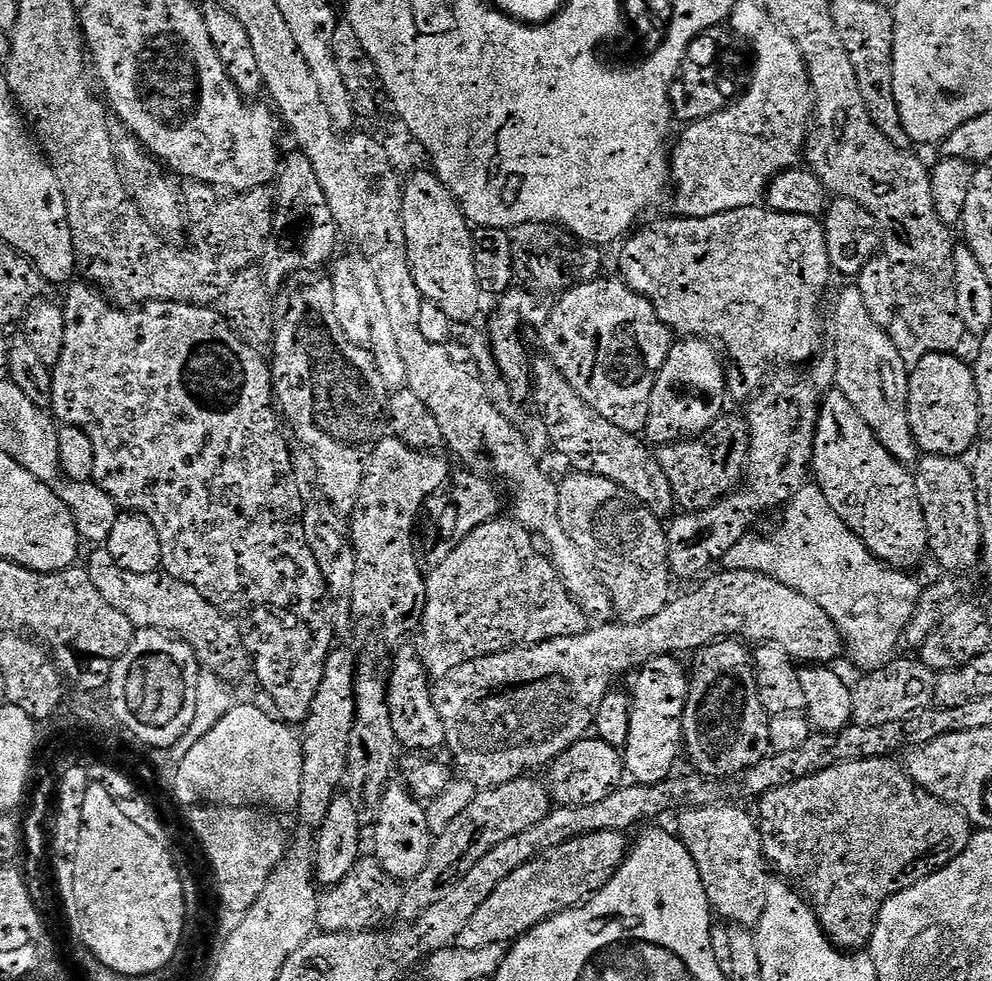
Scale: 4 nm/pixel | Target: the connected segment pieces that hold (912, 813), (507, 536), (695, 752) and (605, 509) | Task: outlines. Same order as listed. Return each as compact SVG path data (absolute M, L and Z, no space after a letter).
M886 756L834 762L826 770L810 774L790 786L770 790L758 800L760 837L769 865L803 893L822 927L836 916L840 924L848 920L844 928L856 928L852 950L864 950L871 945L880 907L891 896L922 882L922 878L958 858L958 854L968 849L974 833L972 821L961 809L916 784L905 765L896 762Z
M497 518L491 520L488 524L478 526L478 530L474 530L465 540L459 541L455 545L456 548L436 569L431 573L427 573L426 579L428 581L428 589L426 590L426 610L424 611L424 618L422 621L422 629L424 628L424 652L422 648L422 659L424 667L428 669L429 675L434 678L450 676L456 673L458 666L462 666L466 662L476 660L476 652L504 652L507 648L518 648L527 646L529 644L541 644L547 640L554 638L566 638L567 636L582 634L586 631L586 613L581 604L577 604L576 599L568 592L564 581L561 580L559 572L556 571L552 565L551 559L547 555L539 556L536 553L536 548L532 545L534 541L533 533L528 529L523 528L520 524L516 523L515 519Z
M738 662L738 666L732 666L732 670L720 670L712 682L702 684L700 692L700 702L696 706L686 706L684 711L683 751L692 759L691 767L701 776L707 776L716 782L724 782L727 776L739 778L746 770L750 770L750 766L762 762L771 749L770 717L758 694L752 662Z
M575 470L569 473L569 476L564 481L561 479L558 484L558 510L564 533L572 537L582 554L588 556L593 568L600 573L615 615L620 615L617 617L621 621L637 624L640 620L654 618L654 614L658 614L669 604L668 583L673 583L674 580L672 573L668 571L668 533L661 517L653 514L646 505L609 478Z

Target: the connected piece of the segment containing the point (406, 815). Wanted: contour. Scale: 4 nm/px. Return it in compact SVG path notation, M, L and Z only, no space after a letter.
M389 783L381 798L381 804L375 811L376 849L374 849L374 855L386 870L386 874L390 874L401 882L411 882L418 878L418 874L426 870L434 837L427 826L425 805L416 799L403 783L396 783Z

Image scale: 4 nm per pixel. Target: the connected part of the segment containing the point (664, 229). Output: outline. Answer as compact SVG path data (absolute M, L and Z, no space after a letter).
M767 206L755 208L739 208L722 214L714 214L710 218L671 218L672 220L656 220L653 224L637 227L623 241L624 249L620 252L620 272L624 283L629 284L639 296L645 296L654 306L660 321L671 328L677 337L703 337L715 342L732 359L740 380L746 387L756 390L769 379L768 371L775 364L784 364L789 360L792 364L811 361L821 351L820 345L820 307L824 304L824 295L828 292L828 279L834 276L830 255L827 254L827 240L824 237L824 225L815 216L799 216L798 214L782 214L773 212Z

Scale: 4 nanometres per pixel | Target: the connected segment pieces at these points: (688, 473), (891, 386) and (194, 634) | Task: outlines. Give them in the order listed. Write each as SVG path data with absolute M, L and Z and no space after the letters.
M723 414L700 435L663 445L658 457L662 469L670 478L675 503L685 513L690 513L701 512L723 500L728 493L736 491L744 479L744 469L748 467L749 450L750 430L747 419L743 415Z
M854 286L841 290L836 300L836 388L850 398L850 406L862 414L866 426L870 426L878 442L886 446L890 455L898 463L912 466L922 453L910 430L908 417L910 364L904 361L899 346L888 335L885 329L878 326L878 322L874 322L874 318L870 318L862 299L862 290Z
M100 546L88 556L86 567L90 574L90 582L98 589L98 594L114 606L114 610L122 610L126 618L137 629L157 628L177 640L184 640L194 650L197 660L207 671L218 673L223 680L235 682L250 670L248 648L240 637L240 627L233 620L219 612L213 604L194 586L169 576L161 570L150 574L130 574L130 570L122 570L118 562L108 553L107 547Z

